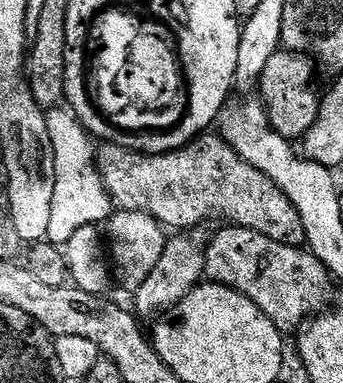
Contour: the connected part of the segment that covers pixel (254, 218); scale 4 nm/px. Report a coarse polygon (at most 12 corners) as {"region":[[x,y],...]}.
{"region":[[219,132],[169,153],[104,143],[117,210],[305,244],[292,200]]}

